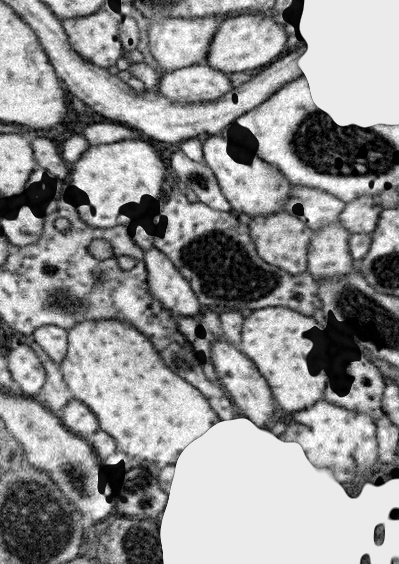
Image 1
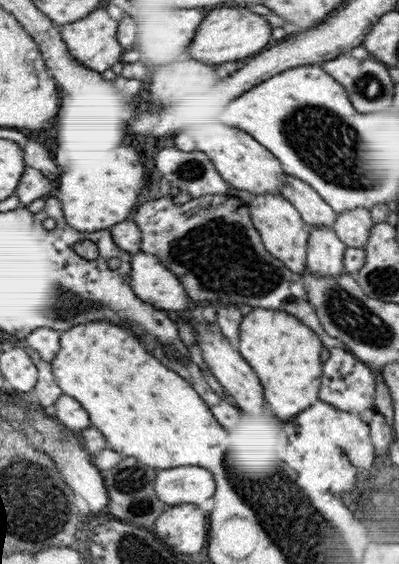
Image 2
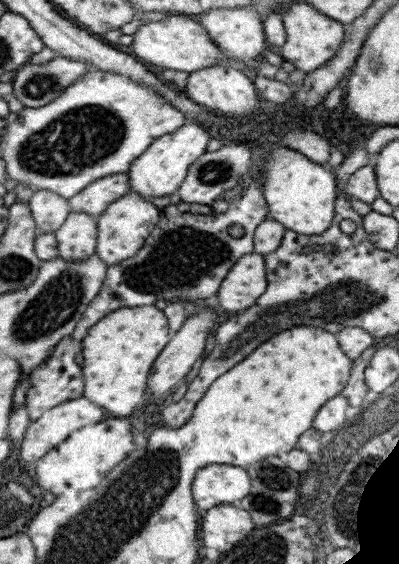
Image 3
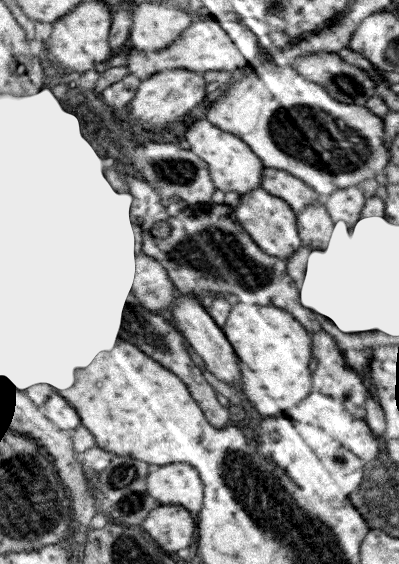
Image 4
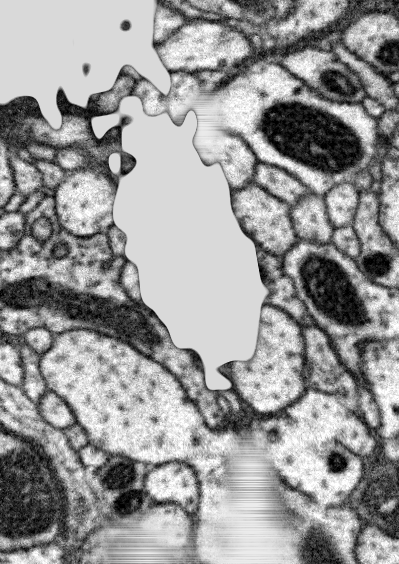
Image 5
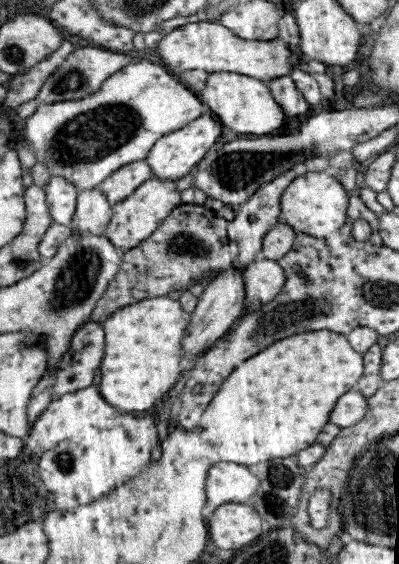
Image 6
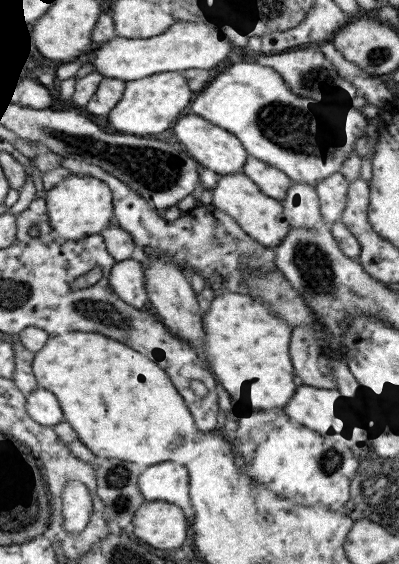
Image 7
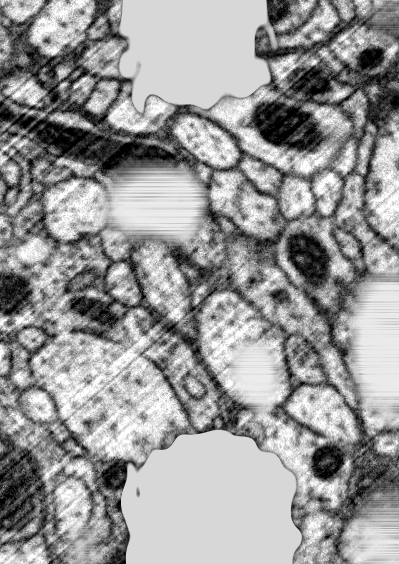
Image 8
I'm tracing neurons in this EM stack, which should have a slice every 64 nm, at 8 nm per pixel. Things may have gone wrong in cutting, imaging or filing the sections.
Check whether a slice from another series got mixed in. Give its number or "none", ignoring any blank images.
none

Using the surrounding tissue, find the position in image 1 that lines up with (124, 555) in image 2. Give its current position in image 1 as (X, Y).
(126, 551)

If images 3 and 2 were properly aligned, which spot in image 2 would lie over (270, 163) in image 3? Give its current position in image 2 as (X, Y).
(124, 165)

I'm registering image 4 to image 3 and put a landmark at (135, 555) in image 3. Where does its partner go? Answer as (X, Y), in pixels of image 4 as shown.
(263, 555)

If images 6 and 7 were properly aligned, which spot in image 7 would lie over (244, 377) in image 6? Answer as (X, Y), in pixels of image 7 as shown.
(154, 377)

